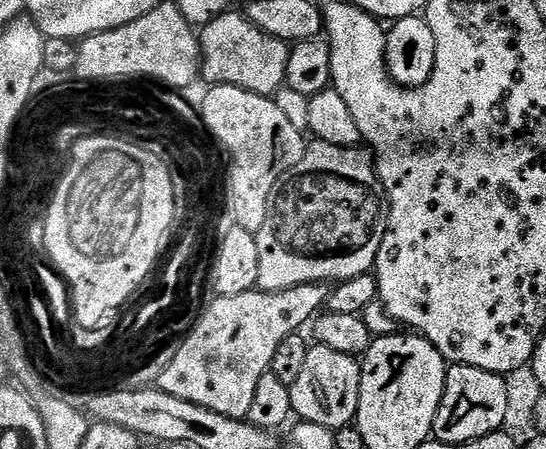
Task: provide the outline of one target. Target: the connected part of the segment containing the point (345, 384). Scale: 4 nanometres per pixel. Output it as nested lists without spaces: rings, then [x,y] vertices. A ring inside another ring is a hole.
[[[319,343],[313,344],[306,355],[300,378],[290,386],[293,414],[300,421],[318,423],[318,427],[333,431],[353,424],[358,411],[360,366],[361,362],[349,353],[334,351]]]

